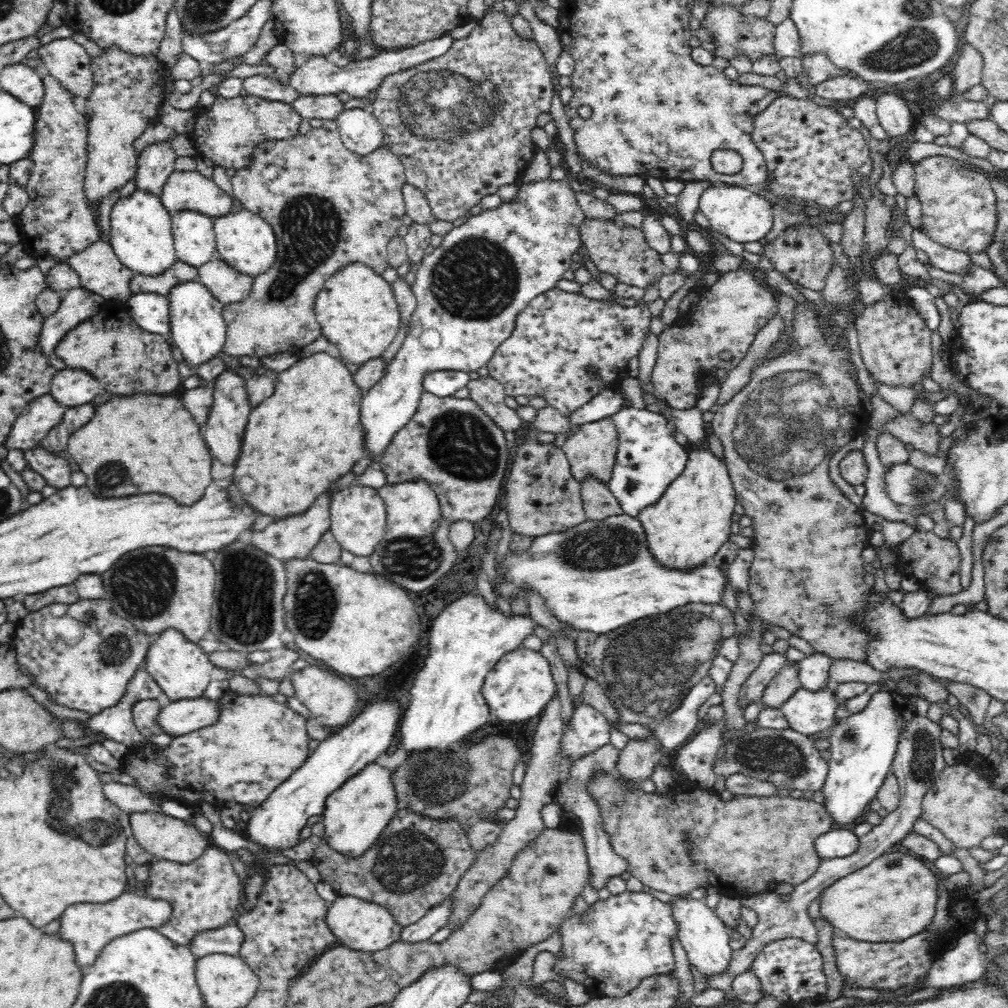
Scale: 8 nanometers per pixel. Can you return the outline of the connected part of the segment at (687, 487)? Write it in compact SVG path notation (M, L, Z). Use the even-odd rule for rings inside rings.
M693 445L688 450L688 462L682 473L671 486L668 486L664 496L658 502L654 502L652 506L646 506L637 516L644 527L648 548L654 560L668 570L690 570L710 561L710 558L718 552L718 548L729 540L731 524L736 519L734 513L737 504L736 491L725 461L713 455L706 445Z

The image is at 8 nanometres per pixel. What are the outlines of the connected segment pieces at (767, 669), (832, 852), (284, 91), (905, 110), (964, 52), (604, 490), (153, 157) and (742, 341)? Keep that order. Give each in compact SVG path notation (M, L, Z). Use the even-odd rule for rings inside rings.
M775 651L763 655L758 668L750 674L749 678L741 686L738 699L740 708L745 709L750 702L760 702L766 686L770 684L770 681L787 662L785 654L776 654Z
M830 830L815 841L815 848L823 860L854 854L860 845L859 838L850 830Z
M254 75L245 78L242 82L247 94L255 97L285 103L292 103L301 97L300 93L297 93L289 84L282 85L274 78L264 75Z
M884 93L876 99L876 115L890 137L903 138L917 123L906 100L894 93Z
M965 44L960 49L960 57L956 57L954 69L951 71L954 93L960 94L973 86L981 84L984 59L982 53L970 44Z
M592 477L580 484L580 496L587 519L602 520L623 513L617 498L610 492L609 485Z
M158 141L144 147L139 156L135 174L138 190L148 191L159 196L164 182L174 172L174 163L179 158L170 141Z
M741 268L722 273L714 284L703 287L692 315L658 335L657 362L651 377L658 397L673 410L696 407L703 379L708 374L713 376L717 369L732 370L746 357L756 334L776 317L776 304L774 292ZM724 351L732 353L731 361L720 359Z

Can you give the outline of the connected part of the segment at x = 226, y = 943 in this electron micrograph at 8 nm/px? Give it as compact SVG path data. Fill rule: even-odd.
M226 924L214 930L203 930L194 935L190 948L198 959L208 954L239 955L244 933L234 924Z

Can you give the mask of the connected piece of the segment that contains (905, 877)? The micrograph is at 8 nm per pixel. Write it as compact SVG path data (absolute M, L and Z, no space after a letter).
M888 851L868 866L852 871L852 874L839 878L825 889L818 896L820 916L832 924L835 932L869 943L902 942L914 934L920 934L934 918L934 906L938 902L939 882L928 867L927 862L914 855Z

